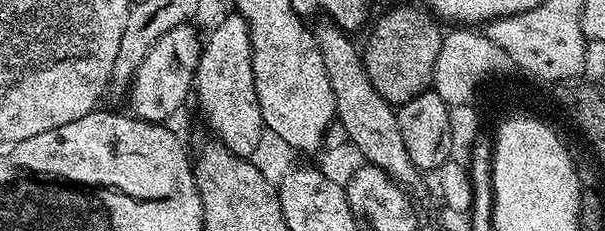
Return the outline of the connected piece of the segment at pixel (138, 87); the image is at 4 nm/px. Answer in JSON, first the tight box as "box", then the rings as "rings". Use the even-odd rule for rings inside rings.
{"box":[127,22,202,122],"rings":[[[186,22],[175,26],[175,30],[167,30],[167,34],[163,34],[163,38],[159,38],[147,50],[147,58],[143,58],[143,62],[139,62],[139,70],[133,75],[133,82],[127,89],[127,97],[129,96],[129,104],[132,115],[139,120],[151,120],[154,122],[168,121],[168,116],[173,116],[185,104],[185,99],[190,99],[191,93],[194,91],[193,80],[197,77],[197,67],[199,66],[199,58],[201,57],[202,37],[197,37],[197,32],[193,29],[192,23]]]}

